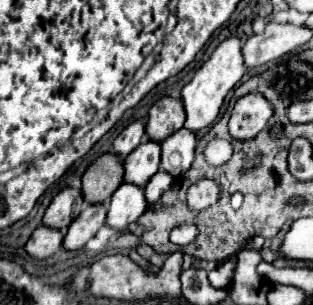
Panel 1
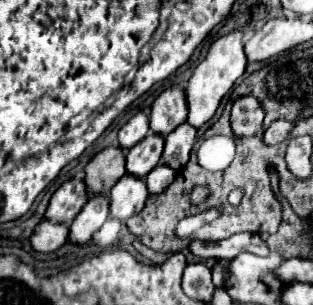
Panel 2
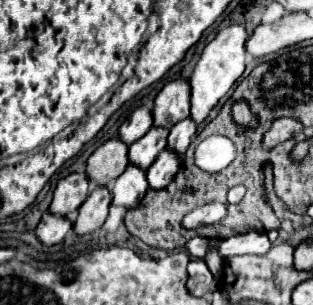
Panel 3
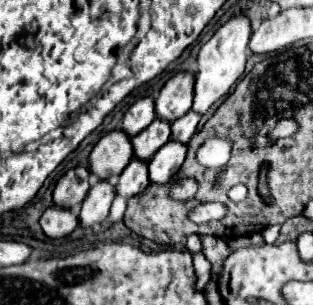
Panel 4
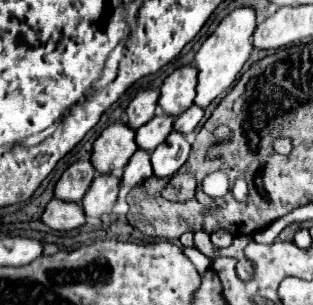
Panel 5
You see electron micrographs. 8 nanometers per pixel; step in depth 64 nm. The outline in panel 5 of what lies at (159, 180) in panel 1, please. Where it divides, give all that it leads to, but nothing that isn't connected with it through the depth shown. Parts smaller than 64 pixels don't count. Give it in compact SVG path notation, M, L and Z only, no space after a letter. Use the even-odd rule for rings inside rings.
M172 130L168 134L168 140L152 152L152 168L156 176L172 176L178 172L178 168L188 160L190 154L190 142L186 136L180 136L180 132Z

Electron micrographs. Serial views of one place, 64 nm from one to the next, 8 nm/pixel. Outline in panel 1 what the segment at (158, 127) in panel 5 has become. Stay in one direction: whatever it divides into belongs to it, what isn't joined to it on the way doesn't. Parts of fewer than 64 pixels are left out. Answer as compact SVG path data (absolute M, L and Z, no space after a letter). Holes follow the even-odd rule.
M144 140L124 160L124 180L144 186L160 168L160 142Z

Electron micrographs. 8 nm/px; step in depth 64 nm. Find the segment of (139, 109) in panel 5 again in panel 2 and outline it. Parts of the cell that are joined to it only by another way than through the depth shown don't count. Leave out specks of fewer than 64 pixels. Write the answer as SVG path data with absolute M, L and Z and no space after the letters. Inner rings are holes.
M138 112L136 116L132 116L118 132L118 142L124 150L130 150L134 144L138 144L150 130L148 126L148 116L144 112Z

